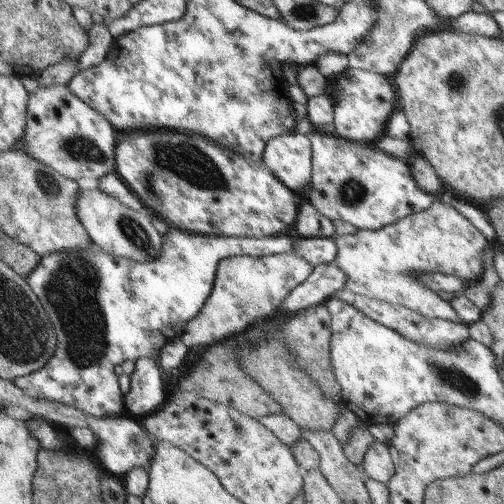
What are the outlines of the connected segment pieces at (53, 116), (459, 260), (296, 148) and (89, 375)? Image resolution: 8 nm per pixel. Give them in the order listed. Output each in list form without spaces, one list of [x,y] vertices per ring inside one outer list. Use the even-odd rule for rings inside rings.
[[[66,85],[37,87],[27,104],[27,127],[24,131],[23,145],[30,159],[42,162],[48,170],[58,171],[72,180],[100,180],[104,175],[114,172],[117,162],[115,151],[118,147],[119,132],[99,110],[90,108],[81,101]]]
[[[434,201],[432,206],[422,212],[410,214],[394,224],[383,226],[375,231],[358,229],[355,234],[337,235],[334,242],[337,246],[335,261],[346,272],[344,289],[348,289],[355,295],[386,301],[394,306],[413,310],[431,319],[444,319],[455,324],[465,323],[449,301],[443,300],[436,292],[417,280],[417,274],[426,271],[441,272],[454,275],[469,283],[477,282],[485,271],[483,259],[489,246],[487,237],[459,209],[454,208],[454,205],[450,206],[448,201]]]
[[[289,134],[270,140],[262,161],[292,191],[307,194],[311,184],[312,145],[306,135]]]
[[[170,226],[168,232],[161,236],[161,247],[157,257],[147,261],[138,261],[132,259],[125,259],[124,257],[113,255],[101,250],[94,243],[92,246],[88,247],[86,251],[54,251],[50,255],[44,255],[35,268],[32,274],[28,275],[26,279],[28,280],[30,287],[35,291],[36,296],[39,297],[42,306],[45,308],[51,323],[54,325],[55,333],[57,334],[57,349],[52,355],[50,362],[43,366],[39,371],[33,372],[31,375],[26,375],[23,378],[14,379],[13,383],[20,389],[26,396],[33,398],[34,400],[40,399],[42,401],[52,401],[55,403],[60,403],[69,407],[77,408],[82,412],[88,413],[92,416],[97,417],[109,417],[109,416],[130,416],[127,409],[126,396],[120,388],[120,377],[122,375],[121,368],[124,368],[124,362],[128,360],[135,361],[140,357],[150,357],[156,360],[156,362],[161,365],[162,360],[162,348],[170,342],[170,340],[179,340],[182,332],[186,326],[186,323],[194,318],[206,298],[212,290],[212,283],[214,278],[216,278],[216,266],[220,260],[228,258],[229,256],[251,256],[251,257],[261,257],[264,255],[282,254],[293,252],[293,242],[297,238],[295,234],[290,234],[288,237],[262,237],[262,238],[252,238],[252,237],[231,237],[231,236],[204,236],[199,234],[194,234],[191,232],[186,232]]]

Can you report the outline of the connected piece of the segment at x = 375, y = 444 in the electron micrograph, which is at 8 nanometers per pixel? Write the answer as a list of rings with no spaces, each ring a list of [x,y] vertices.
[[[377,440],[373,441],[364,452],[360,466],[368,477],[385,485],[394,478],[396,472],[388,444]]]

